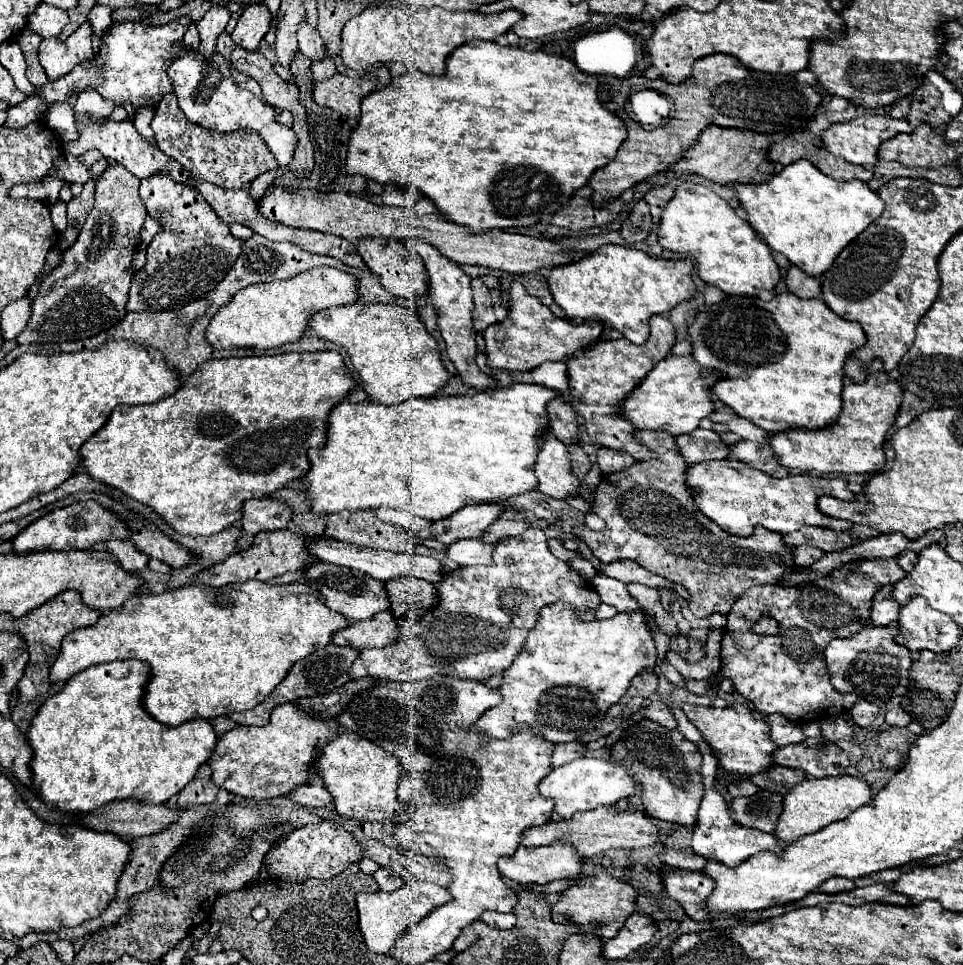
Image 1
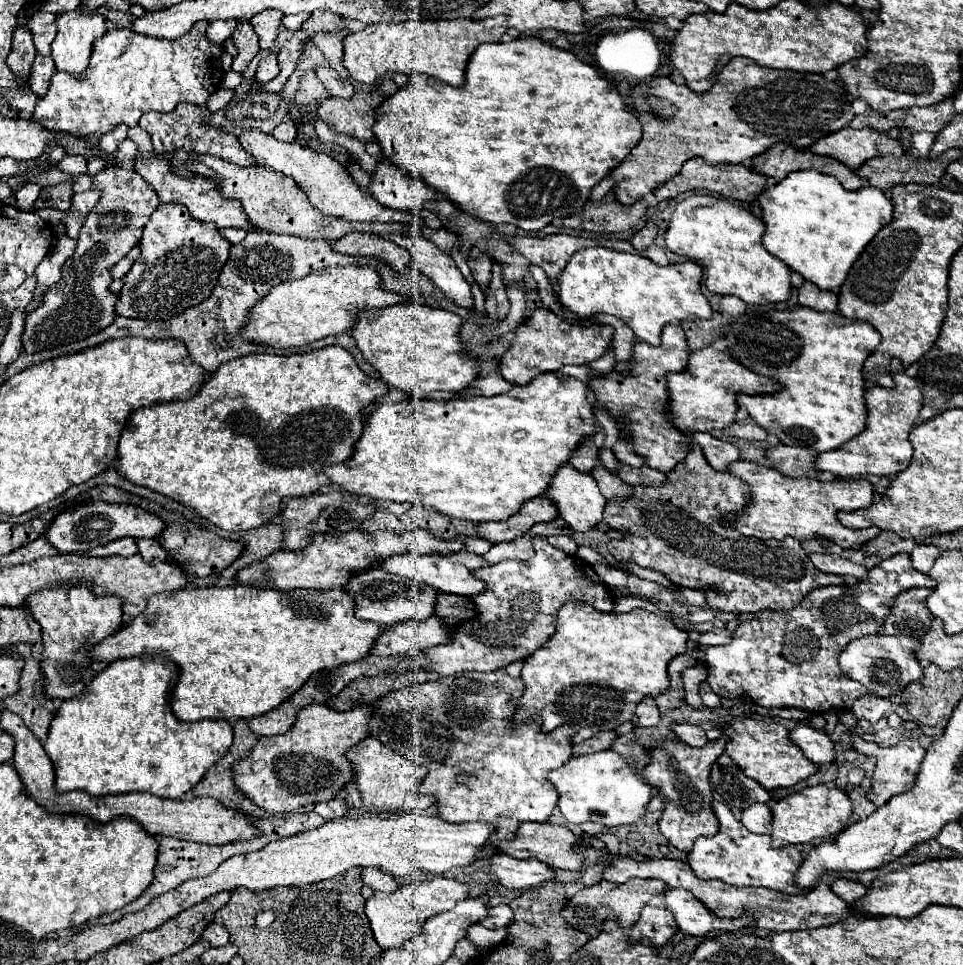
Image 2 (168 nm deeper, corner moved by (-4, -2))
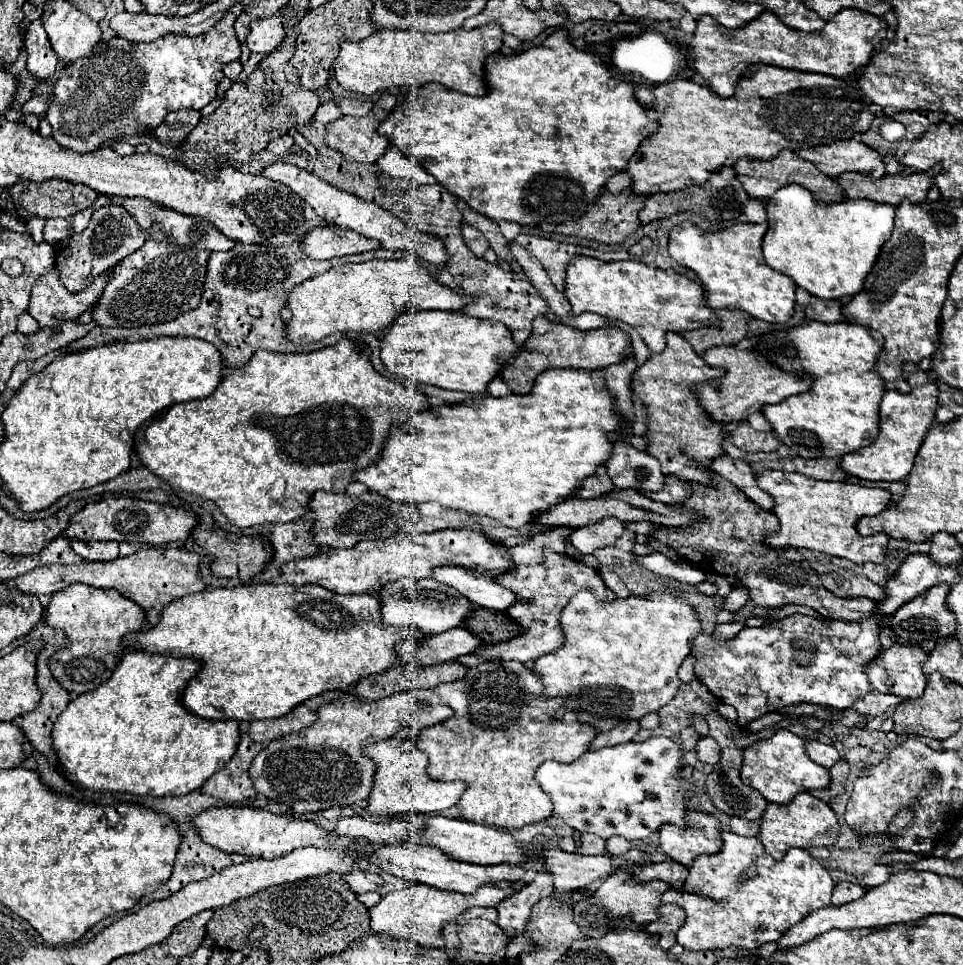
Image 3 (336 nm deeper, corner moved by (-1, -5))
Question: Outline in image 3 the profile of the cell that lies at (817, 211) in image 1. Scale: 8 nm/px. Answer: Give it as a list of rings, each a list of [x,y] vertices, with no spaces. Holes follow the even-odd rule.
[[[784,185],[766,201],[768,231],[762,243],[764,261],[788,275],[810,295],[822,299],[852,297],[864,287],[864,277],[872,269],[880,245],[892,233],[894,209],[870,199],[824,203],[802,185]]]

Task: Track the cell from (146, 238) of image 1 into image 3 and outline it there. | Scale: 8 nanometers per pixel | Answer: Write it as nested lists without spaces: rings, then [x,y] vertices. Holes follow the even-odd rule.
[[[54,264],[48,273],[40,275],[40,277],[36,279],[36,283],[34,283],[34,287],[32,287],[32,295],[30,295],[28,313],[40,323],[40,327],[46,327],[46,325],[54,327],[54,325],[58,325],[60,321],[66,321],[66,319],[78,319],[88,307],[92,307],[92,305],[98,301],[100,293],[104,291],[104,285],[106,285],[106,281],[110,279],[112,273],[114,273],[114,269],[108,269],[106,273],[98,275],[98,277],[94,279],[94,285],[90,285],[88,289],[84,289],[84,291],[72,295],[72,293],[68,293],[68,291],[64,289],[64,285],[60,285],[60,277],[58,277],[60,271],[58,271],[58,267]]]

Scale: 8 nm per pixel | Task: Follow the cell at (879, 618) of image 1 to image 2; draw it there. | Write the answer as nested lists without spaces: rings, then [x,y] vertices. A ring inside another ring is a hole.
[[[911,588],[899,594],[891,608],[891,614],[885,618],[883,632],[911,638],[921,638],[923,634],[927,634],[929,624],[935,618],[927,610],[927,594],[931,594],[931,590],[927,588]]]

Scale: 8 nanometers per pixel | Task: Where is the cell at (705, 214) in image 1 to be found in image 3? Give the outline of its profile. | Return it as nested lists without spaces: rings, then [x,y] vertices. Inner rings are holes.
[[[694,221],[672,227],[668,253],[680,265],[692,269],[706,289],[706,303],[712,309],[744,309],[768,323],[786,323],[794,311],[794,281],[770,269],[762,259],[762,237],[766,223],[736,223],[722,231],[704,231]]]

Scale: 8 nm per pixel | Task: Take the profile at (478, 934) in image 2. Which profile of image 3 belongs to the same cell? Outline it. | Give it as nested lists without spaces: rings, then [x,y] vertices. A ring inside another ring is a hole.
[[[538,873],[530,885],[524,885],[518,893],[504,899],[500,903],[500,927],[504,929],[504,933],[510,937],[524,933],[532,905],[552,891],[554,891],[554,875]]]

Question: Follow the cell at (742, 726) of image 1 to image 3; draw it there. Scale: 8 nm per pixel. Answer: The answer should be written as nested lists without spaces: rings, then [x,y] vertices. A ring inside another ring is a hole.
[[[778,729],[772,737],[760,739],[744,749],[742,761],[742,781],[752,785],[762,793],[762,797],[770,803],[788,803],[796,793],[806,789],[824,789],[830,785],[828,769],[816,765],[804,753],[806,741],[788,729]]]

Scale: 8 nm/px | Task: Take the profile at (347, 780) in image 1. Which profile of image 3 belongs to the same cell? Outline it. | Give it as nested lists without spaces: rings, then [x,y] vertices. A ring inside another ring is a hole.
[[[386,739],[374,745],[368,745],[364,753],[374,761],[376,775],[374,785],[368,797],[366,811],[370,815],[404,815],[404,813],[440,813],[460,799],[460,793],[466,789],[462,781],[456,783],[436,783],[426,775],[428,757],[418,749],[416,739]]]

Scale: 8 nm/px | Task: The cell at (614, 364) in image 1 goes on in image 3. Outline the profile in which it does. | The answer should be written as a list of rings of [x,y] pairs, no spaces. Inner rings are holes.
[[[666,333],[666,349],[658,355],[650,355],[650,359],[640,365],[632,379],[632,389],[636,397],[644,403],[648,413],[648,431],[644,435],[646,451],[656,457],[662,465],[664,475],[676,475],[678,479],[698,481],[690,477],[690,469],[694,467],[710,467],[710,461],[722,455],[722,439],[726,437],[726,429],[710,423],[706,413],[696,403],[696,397],[690,393],[692,383],[710,381],[720,377],[722,369],[708,367],[700,355],[692,351],[688,341],[680,333]]]

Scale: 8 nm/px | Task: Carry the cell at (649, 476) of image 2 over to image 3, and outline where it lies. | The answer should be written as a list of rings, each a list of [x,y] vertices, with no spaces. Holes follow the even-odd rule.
[[[666,475],[666,483],[662,485],[660,491],[654,491],[654,493],[646,491],[644,495],[662,503],[682,503],[690,495],[690,483],[680,481],[674,475]]]

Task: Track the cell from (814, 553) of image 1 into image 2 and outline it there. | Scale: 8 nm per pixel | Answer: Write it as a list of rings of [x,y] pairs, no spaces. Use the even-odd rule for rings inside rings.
[[[811,554],[811,562],[819,572],[839,574],[839,576],[853,576],[857,580],[867,580],[867,568],[853,564],[837,554]]]

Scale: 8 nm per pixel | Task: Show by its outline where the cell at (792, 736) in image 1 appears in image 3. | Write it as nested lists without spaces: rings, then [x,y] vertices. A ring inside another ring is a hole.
[[[808,741],[806,753],[814,763],[818,763],[822,767],[832,767],[836,761],[840,761],[838,751],[832,745],[826,745],[826,743],[820,743],[820,741]]]

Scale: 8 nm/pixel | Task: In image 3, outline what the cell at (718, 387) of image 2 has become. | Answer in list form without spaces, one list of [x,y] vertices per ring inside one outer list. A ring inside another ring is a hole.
[[[712,347],[702,355],[702,359],[710,367],[724,369],[722,377],[692,385],[692,393],[696,395],[700,407],[716,425],[746,421],[748,415],[760,411],[762,405],[778,403],[790,395],[798,395],[810,389],[810,379],[798,377],[794,373],[784,373],[782,369],[776,369],[774,365],[764,361],[764,357],[756,355],[754,351],[738,351],[734,347]]]

